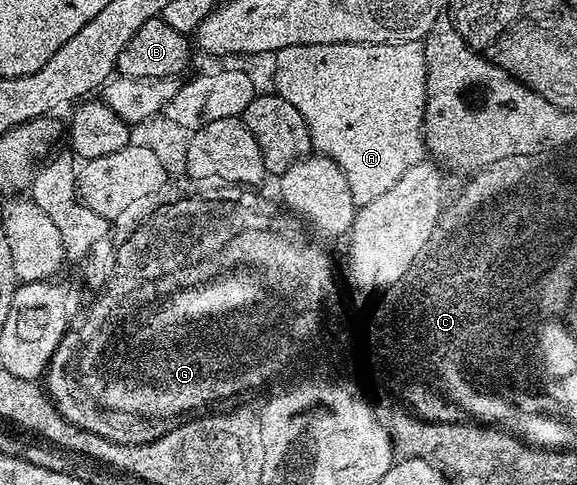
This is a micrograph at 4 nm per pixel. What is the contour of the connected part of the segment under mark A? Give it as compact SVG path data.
M364 42L308 44L307 46L289 46L277 51L273 58L273 89L281 98L288 100L288 104L292 104L292 108L296 108L296 112L300 112L300 116L304 116L304 120L308 124L311 147L319 155L333 160L342 169L344 176L348 180L348 188L359 207L367 206L369 202L376 200L376 196L384 196L384 192L388 192L396 184L396 180L400 180L400 176L404 176L404 172L408 172L408 168L412 168L417 162L423 161L424 139L422 136L422 121L426 111L426 52L419 43L401 42L391 46L367 46Z

